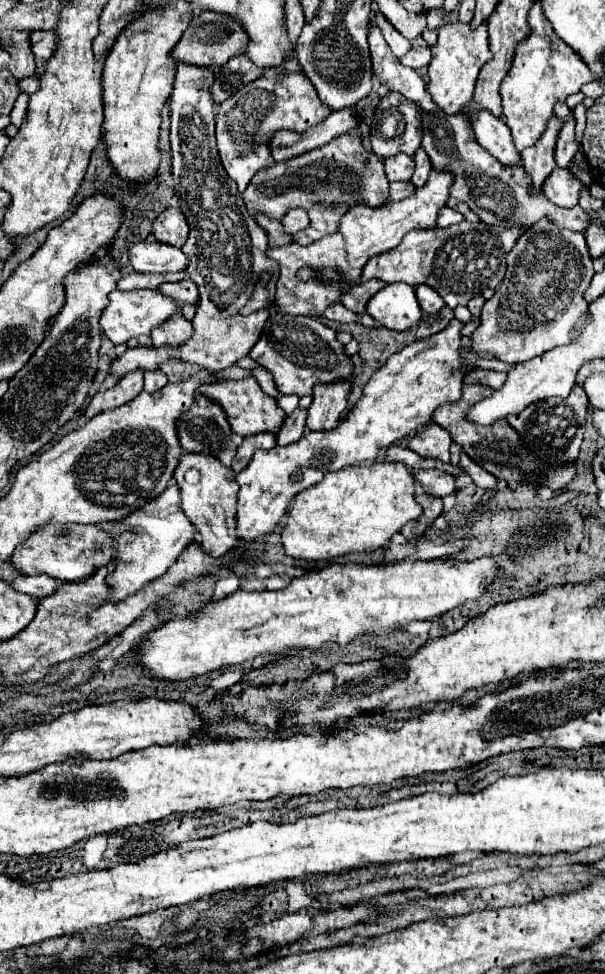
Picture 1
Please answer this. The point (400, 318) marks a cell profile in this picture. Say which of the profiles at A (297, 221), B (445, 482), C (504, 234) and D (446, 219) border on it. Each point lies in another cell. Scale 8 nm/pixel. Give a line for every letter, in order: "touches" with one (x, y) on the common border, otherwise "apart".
A: apart
B: apart
C: touches (402, 282)
D: apart

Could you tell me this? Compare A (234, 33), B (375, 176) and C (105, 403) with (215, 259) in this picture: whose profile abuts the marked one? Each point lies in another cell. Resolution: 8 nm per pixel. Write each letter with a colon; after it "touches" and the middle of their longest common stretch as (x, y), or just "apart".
A: touches (195, 65)
B: touches (245, 206)
C: touches (131, 372)

